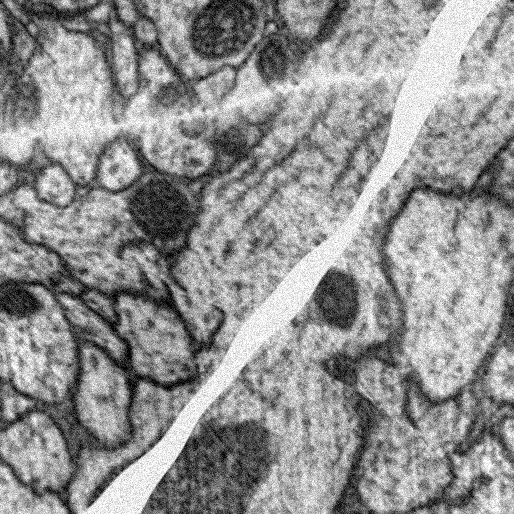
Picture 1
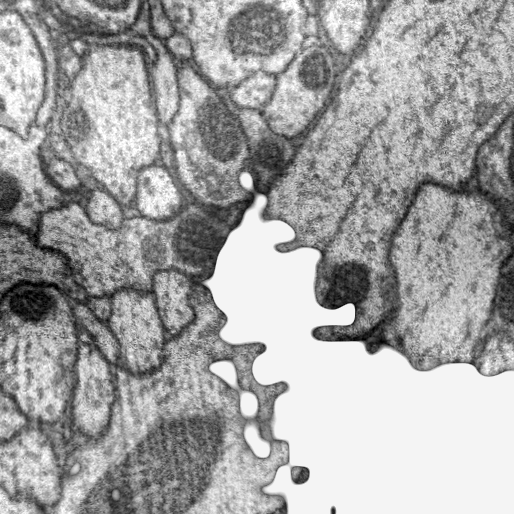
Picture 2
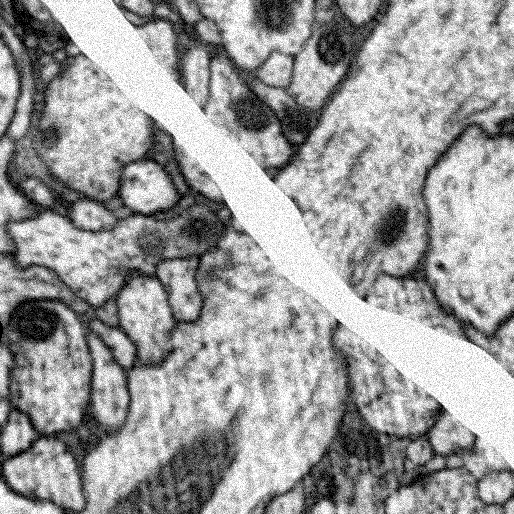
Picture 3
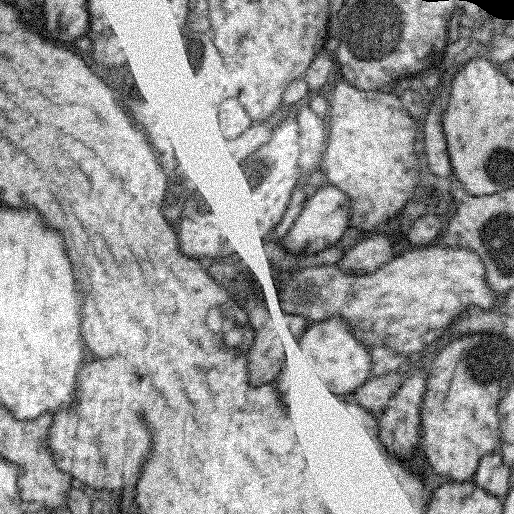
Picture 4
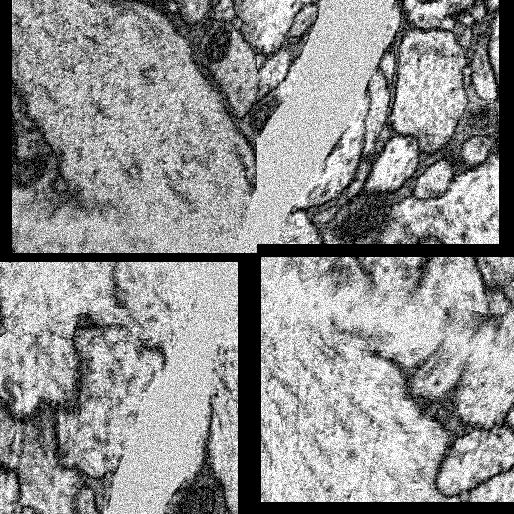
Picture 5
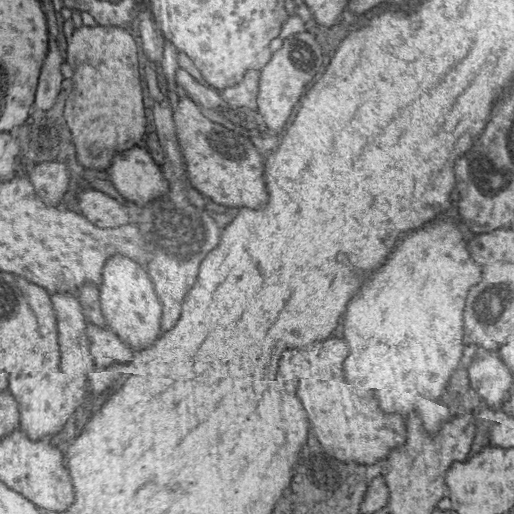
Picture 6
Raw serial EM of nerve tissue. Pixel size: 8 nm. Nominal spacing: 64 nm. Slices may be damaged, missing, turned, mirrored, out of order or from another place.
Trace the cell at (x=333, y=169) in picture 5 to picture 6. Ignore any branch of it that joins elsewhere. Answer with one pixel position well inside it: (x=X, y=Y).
(x=224, y=166)

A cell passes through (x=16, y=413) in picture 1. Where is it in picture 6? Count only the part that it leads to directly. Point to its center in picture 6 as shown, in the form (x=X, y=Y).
(x=1, y=416)

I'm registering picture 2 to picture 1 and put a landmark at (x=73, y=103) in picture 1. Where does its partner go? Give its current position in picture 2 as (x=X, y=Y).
(x=119, y=123)

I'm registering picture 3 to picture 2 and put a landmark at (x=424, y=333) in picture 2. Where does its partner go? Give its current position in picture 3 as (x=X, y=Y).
(x=470, y=264)

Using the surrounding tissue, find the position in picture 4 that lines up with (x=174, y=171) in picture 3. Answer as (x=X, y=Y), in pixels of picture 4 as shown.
(x=297, y=204)

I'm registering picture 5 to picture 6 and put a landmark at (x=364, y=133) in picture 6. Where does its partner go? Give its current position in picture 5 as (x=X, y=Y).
(x=157, y=120)

